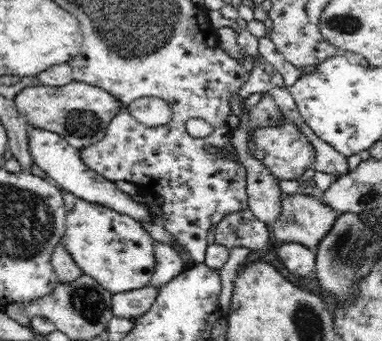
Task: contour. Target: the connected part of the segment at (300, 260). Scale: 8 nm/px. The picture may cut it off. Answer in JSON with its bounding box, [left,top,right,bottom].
[276,242,316,277]

